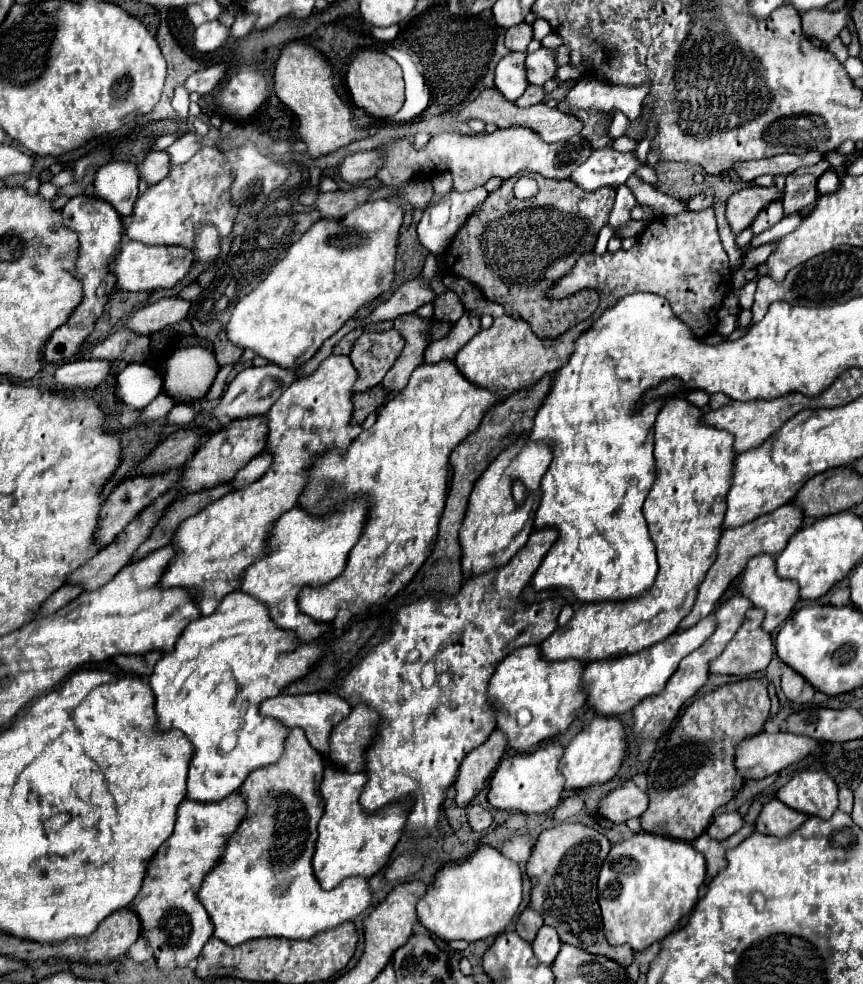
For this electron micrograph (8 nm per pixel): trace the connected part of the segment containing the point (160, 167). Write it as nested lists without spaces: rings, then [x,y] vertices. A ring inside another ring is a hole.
[[[150,152],[146,156],[146,160],[140,166],[140,178],[146,180],[146,184],[156,184],[160,180],[164,180],[170,172],[170,158],[166,152]]]

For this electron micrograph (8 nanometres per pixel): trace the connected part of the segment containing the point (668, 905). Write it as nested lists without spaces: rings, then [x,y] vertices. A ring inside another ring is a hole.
[[[640,832],[614,844],[598,878],[598,904],[606,940],[612,946],[628,944],[638,952],[664,940],[692,912],[704,878],[704,856],[690,842]]]

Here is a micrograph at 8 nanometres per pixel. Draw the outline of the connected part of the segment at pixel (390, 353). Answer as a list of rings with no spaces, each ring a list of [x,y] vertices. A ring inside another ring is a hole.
[[[396,330],[362,334],[350,352],[350,360],[358,372],[354,392],[366,392],[368,388],[378,386],[402,348],[404,340]]]

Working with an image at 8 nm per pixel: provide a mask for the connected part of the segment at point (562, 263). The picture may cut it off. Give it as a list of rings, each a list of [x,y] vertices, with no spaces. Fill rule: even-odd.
[[[524,172],[518,174],[518,178],[510,178],[504,180],[504,184],[488,194],[488,198],[484,200],[484,204],[480,204],[480,208],[476,208],[472,212],[472,216],[464,222],[464,226],[458,230],[458,234],[452,238],[452,242],[448,244],[446,252],[444,252],[444,266],[450,274],[456,274],[464,280],[468,280],[470,284],[474,284],[484,296],[486,300],[498,302],[504,306],[506,314],[520,314],[530,328],[534,330],[536,336],[540,338],[556,338],[560,334],[564,334],[568,328],[572,328],[574,324],[590,318],[594,314],[594,310],[598,308],[598,292],[596,290],[580,290],[572,296],[560,298],[560,300],[552,300],[548,298],[548,288],[568,276],[568,272],[574,268],[576,260],[582,254],[588,254],[594,250],[598,232],[602,230],[602,226],[608,222],[610,210],[612,210],[612,200],[614,200],[614,188],[600,188],[594,192],[582,190],[576,184],[572,184],[572,180],[548,180],[540,174],[532,174],[532,172]],[[520,176],[530,176],[538,182],[538,194],[528,198],[528,200],[518,200],[512,192],[516,180]]]

